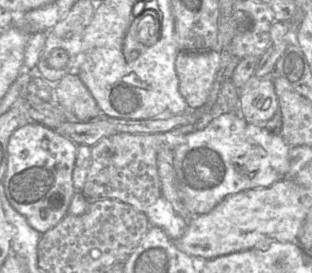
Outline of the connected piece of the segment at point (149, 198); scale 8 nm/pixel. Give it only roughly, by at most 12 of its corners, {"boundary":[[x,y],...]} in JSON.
{"boundary":[[194,126],[117,132],[91,147],[82,189],[145,211],[161,196],[157,152]]}

